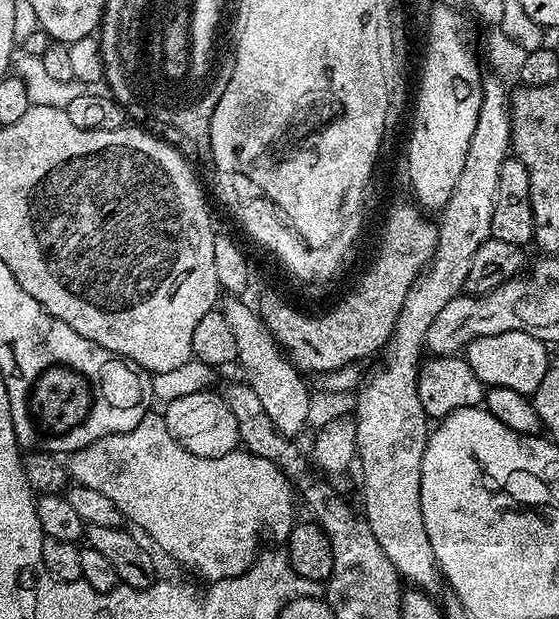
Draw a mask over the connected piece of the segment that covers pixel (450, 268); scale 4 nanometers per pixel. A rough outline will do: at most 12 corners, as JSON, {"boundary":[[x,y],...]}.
{"boundary":[[488,76],[436,249],[355,391],[364,521],[405,583],[442,586],[422,520],[430,324],[492,232],[512,140]]}

